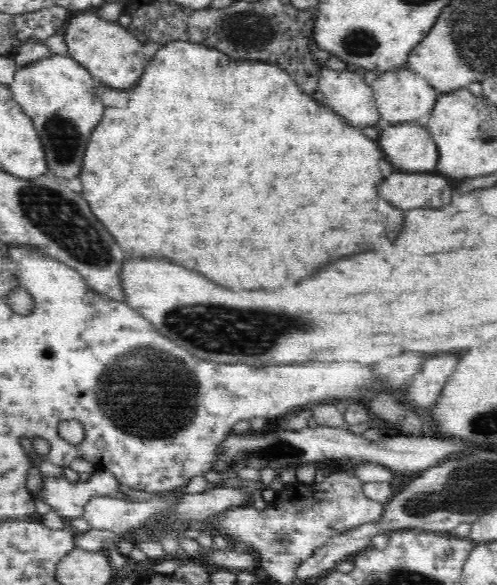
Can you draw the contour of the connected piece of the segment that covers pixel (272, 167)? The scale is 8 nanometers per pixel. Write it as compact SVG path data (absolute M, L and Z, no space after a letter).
M174 41L164 44L152 61L146 65L144 75L138 81L136 89L130 89L126 93L118 93L102 84L95 84L96 93L103 103L104 117L90 135L84 165L82 165L82 195L90 203L92 213L104 223L104 227L112 233L116 243L124 249L126 257L164 257L170 259L176 265L188 267L192 271L198 271L204 275L210 283L220 285L224 289L276 289L284 285L286 281L298 283L304 277L310 277L318 273L322 267L332 263L338 257L350 255L356 251L356 245L364 239L358 235L360 229L356 229L356 235L352 235L352 249L344 249L340 245L334 245L336 241L330 241L334 237L340 239L340 229L332 229L332 207L340 207L340 199L364 199L360 197L360 191L374 195L374 187L386 179L394 169L388 161L384 161L382 151L378 149L377 140L370 141L367 136L354 127L350 127L341 117L335 115L325 107L324 103L306 101L302 93L298 93L298 87L294 81L282 73L283 69L266 65L258 67L262 63L258 61L238 61L232 57L226 57L219 51L214 51L202 44L188 41Z

